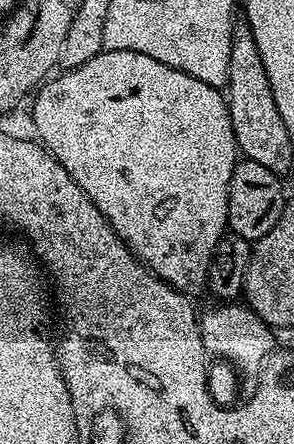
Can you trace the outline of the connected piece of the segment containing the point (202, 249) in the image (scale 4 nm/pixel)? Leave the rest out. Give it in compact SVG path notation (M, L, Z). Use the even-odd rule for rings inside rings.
M104 50L93 60L44 81L34 91L34 98L31 122L39 133L38 141L73 176L81 192L97 204L120 240L175 290L201 290L205 268L227 230L229 180L237 161L226 97L216 87L169 68L153 56Z

